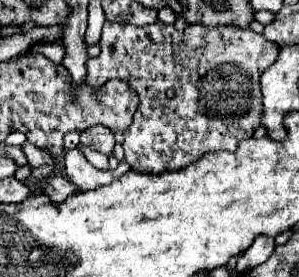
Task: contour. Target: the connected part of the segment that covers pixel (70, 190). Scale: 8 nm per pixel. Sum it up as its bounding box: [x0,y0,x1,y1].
[41,176,79,202]

